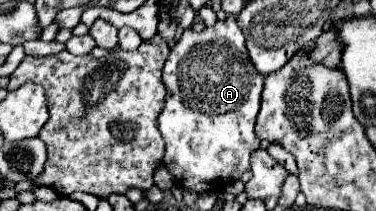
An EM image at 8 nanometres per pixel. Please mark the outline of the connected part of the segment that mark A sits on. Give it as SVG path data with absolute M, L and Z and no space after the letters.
M227 16L227 20L217 22L215 26L205 28L201 32L195 32L191 28L185 30L165 62L163 82L167 86L167 98L165 108L159 116L159 132L165 140L165 168L187 190L199 194L215 192L215 188L223 190L249 168L249 156L253 150L259 148L257 134L253 136L253 130L245 126L255 126L257 102L263 90L263 76L249 60L245 36L237 26L235 16Z

